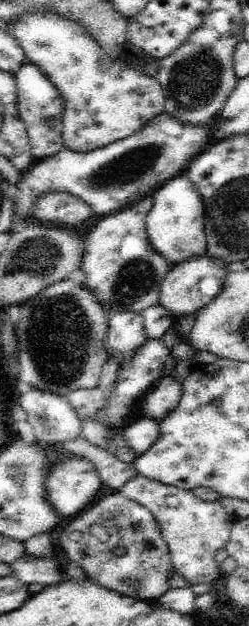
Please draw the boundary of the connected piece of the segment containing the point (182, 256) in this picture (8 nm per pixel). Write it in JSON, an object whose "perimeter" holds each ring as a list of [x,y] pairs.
{"perimeter":[[[186,174],[179,175],[159,189],[154,197],[157,203],[151,211],[148,229],[155,250],[174,265],[207,256],[210,252],[210,240],[207,234],[207,205],[201,190],[195,186],[195,182]]]}

